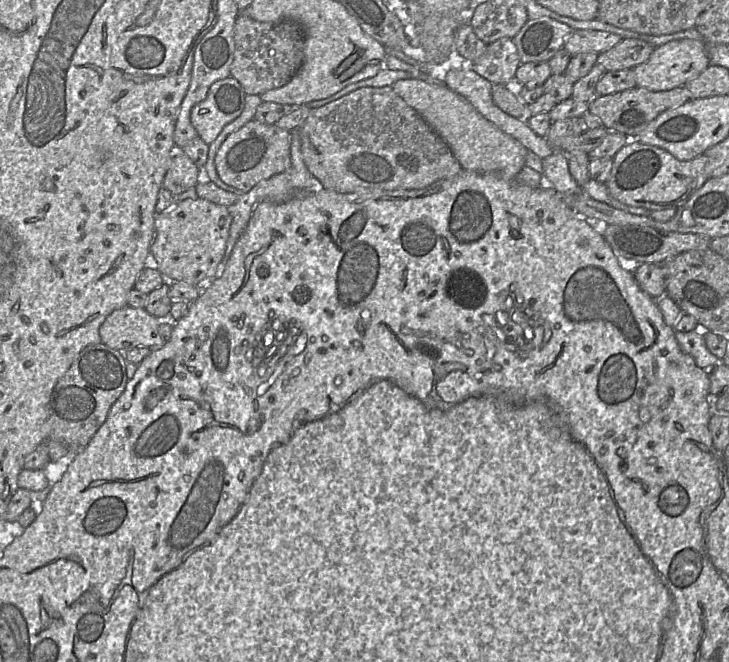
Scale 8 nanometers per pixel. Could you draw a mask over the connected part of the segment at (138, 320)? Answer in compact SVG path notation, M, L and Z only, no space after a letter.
M125 306L113 311L99 329L101 342L121 352L127 352L136 347L151 349L161 348L166 343L159 333L160 320L149 314L144 308Z

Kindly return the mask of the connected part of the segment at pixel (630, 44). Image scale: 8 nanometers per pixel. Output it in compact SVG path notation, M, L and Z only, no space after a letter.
M625 38L614 47L599 53L596 63L604 66L606 71L634 69L646 62L654 49L642 39Z

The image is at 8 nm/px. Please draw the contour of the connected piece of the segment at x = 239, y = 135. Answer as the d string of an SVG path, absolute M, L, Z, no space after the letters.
M249 121L228 135L215 156L219 177L243 193L249 192L258 182L286 171L291 164L291 133L275 124Z

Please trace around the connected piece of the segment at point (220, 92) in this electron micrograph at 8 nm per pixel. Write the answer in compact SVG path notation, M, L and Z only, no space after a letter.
M232 75L214 82L206 98L191 110L191 123L198 136L212 143L225 125L241 115L245 97L242 85Z

